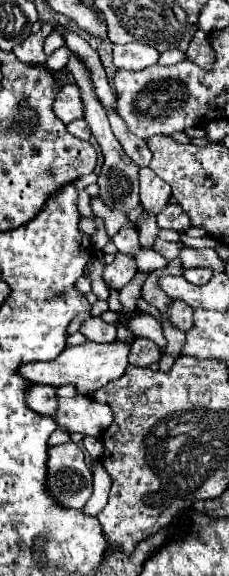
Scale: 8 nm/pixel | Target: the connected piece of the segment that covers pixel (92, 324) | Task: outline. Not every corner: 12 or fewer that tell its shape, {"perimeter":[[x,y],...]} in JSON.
{"perimeter":[[88,318],[80,332],[90,342],[114,342],[116,326]]}

